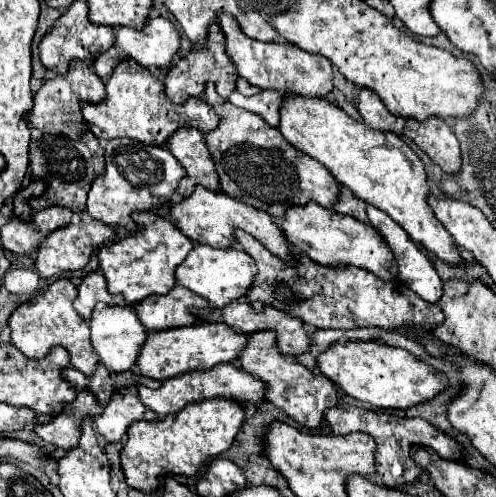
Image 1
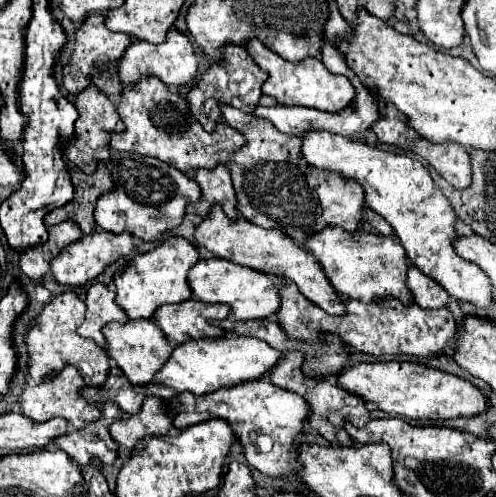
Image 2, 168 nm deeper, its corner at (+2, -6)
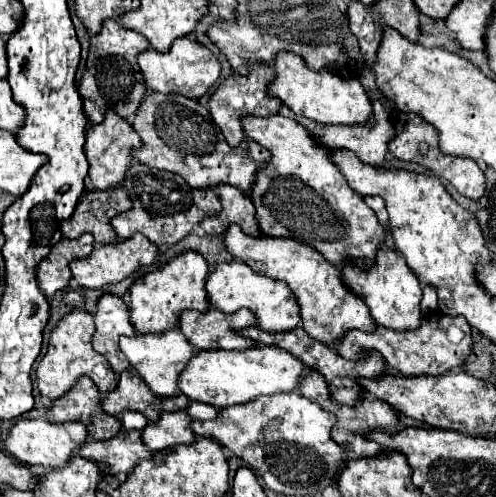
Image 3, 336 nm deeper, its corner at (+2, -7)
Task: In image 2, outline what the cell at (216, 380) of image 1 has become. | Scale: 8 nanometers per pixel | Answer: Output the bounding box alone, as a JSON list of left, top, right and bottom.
[169,378,311,478]

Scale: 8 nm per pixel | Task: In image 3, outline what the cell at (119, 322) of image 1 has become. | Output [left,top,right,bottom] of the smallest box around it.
[119,329,199,397]

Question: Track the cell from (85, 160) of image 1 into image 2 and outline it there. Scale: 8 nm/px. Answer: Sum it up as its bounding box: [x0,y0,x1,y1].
[45,162,115,234]

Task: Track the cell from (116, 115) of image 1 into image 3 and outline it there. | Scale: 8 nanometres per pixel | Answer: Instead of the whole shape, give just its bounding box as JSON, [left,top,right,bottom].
[131,93,269,193]

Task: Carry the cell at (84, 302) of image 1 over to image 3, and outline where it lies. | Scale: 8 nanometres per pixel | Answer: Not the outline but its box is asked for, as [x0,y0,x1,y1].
[91,293,135,373]

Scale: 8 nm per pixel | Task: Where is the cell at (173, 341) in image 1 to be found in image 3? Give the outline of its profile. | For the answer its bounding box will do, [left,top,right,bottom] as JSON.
[177,345,307,409]

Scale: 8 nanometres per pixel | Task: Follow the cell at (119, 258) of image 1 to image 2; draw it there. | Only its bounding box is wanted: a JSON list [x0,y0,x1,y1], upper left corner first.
[113,236,199,320]

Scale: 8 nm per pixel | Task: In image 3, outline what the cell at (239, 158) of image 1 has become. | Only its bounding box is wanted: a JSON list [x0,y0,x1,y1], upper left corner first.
[239,115,385,267]

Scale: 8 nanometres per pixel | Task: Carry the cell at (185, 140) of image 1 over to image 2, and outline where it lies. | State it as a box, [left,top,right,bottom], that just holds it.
[187,166,237,220]

